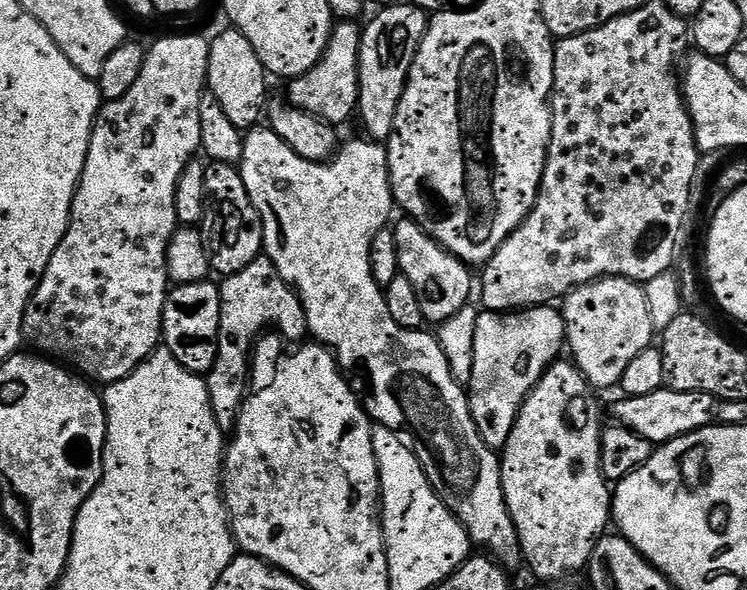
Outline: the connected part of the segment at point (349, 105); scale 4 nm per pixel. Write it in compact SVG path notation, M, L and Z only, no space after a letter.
M337 23L332 41L326 46L322 58L306 74L293 76L287 81L287 103L333 126L341 126L351 116L353 119L360 103L360 43L363 37L359 23Z

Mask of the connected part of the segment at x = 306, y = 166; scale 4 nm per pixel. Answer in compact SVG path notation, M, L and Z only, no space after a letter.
M257 126L245 135L244 149L242 150L242 158L238 167L242 174L242 182L246 182L246 190L250 194L250 202L254 202L264 227L264 252L278 270L280 277L288 281L298 293L302 306L306 310L306 322L308 323L311 339L315 343L324 345L329 352L333 353L336 363L340 365L345 373L361 372L368 379L368 388L372 393L368 397L365 395L362 403L369 417L379 427L394 430L394 434L398 434L402 446L409 448L414 454L414 458L418 458L418 462L422 462L422 470L426 470L426 478L430 478L430 482L434 486L436 493L442 498L442 502L462 522L462 526L468 531L468 536L472 540L473 545L480 547L481 544L482 547L488 548L484 550L486 550L487 555L491 559L505 569L513 570L512 568L521 567L522 557L516 527L510 518L510 510L506 506L506 498L502 490L500 456L497 449L486 446L482 434L478 434L478 426L474 422L472 411L468 405L468 394L465 385L457 381L451 372L450 363L446 360L446 354L443 353L437 337L432 332L428 333L428 330L398 326L398 322L394 322L394 318L390 318L390 310L386 310L386 298L381 285L377 284L372 273L370 246L374 242L376 235L389 223L388 215L391 214L392 208L394 212L394 201L392 198L387 147L371 138L363 139L350 141L345 148L343 145L332 159L321 162L318 160L307 160L298 154L294 154L294 150L290 150L290 146L286 146L286 142L282 142L282 138L278 138L278 134L274 134L271 127Z

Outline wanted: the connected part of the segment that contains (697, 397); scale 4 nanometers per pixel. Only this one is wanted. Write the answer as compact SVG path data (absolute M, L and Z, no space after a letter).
M667 386L659 388L654 394L624 396L612 408L612 416L621 428L628 428L642 439L649 440L653 446L670 442L679 436L697 432L713 423L718 412L716 397L701 392L675 392Z

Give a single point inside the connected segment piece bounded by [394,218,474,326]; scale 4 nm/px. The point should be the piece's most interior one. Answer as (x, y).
(444, 287)

